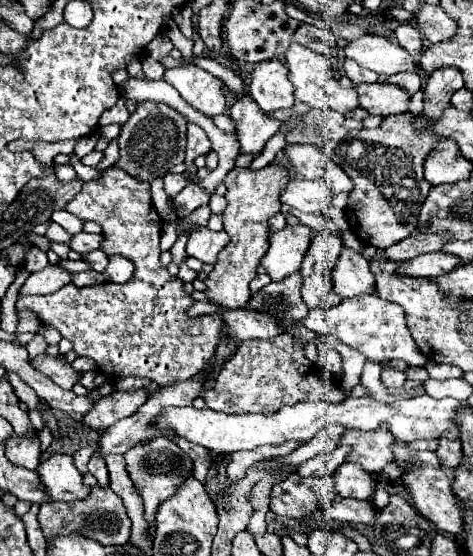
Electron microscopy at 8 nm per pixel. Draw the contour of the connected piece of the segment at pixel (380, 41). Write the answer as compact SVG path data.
M363 36L351 42L345 48L345 56L359 62L359 66L369 68L377 74L399 74L399 72L415 72L419 70L415 60L395 42L383 36Z

